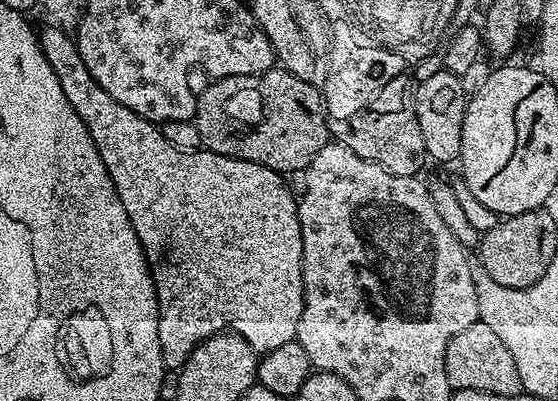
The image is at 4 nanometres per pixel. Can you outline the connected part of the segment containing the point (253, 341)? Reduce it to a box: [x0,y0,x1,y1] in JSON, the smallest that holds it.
[37,23,303,371]

